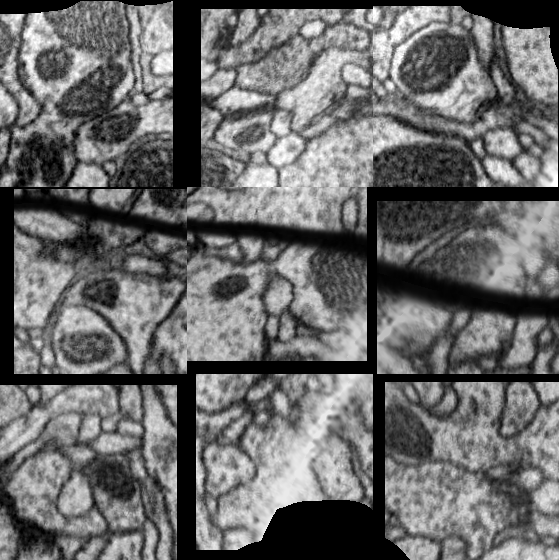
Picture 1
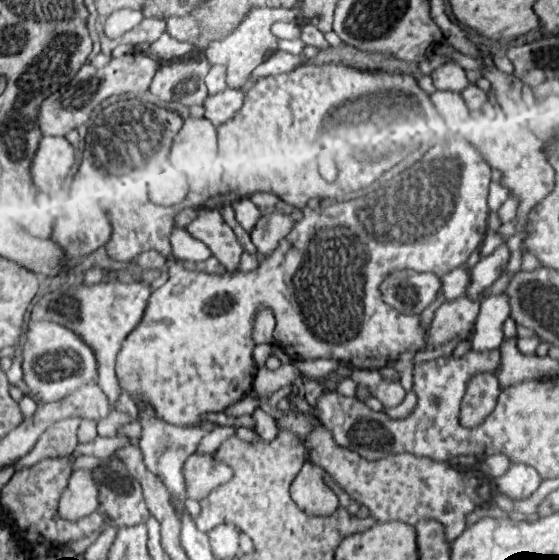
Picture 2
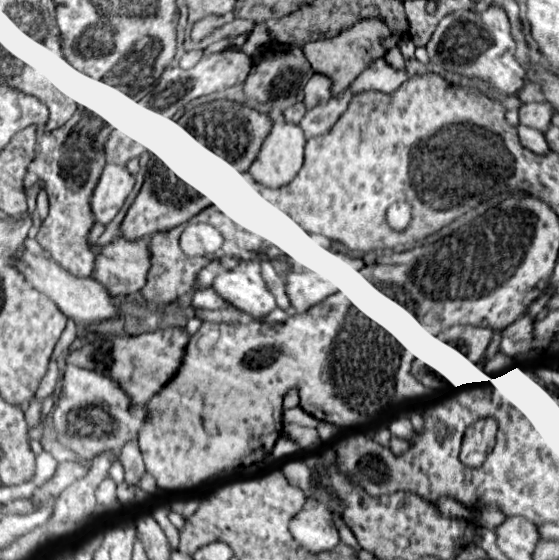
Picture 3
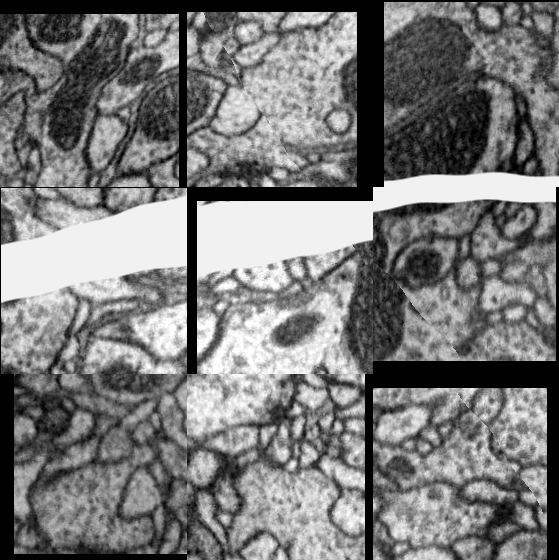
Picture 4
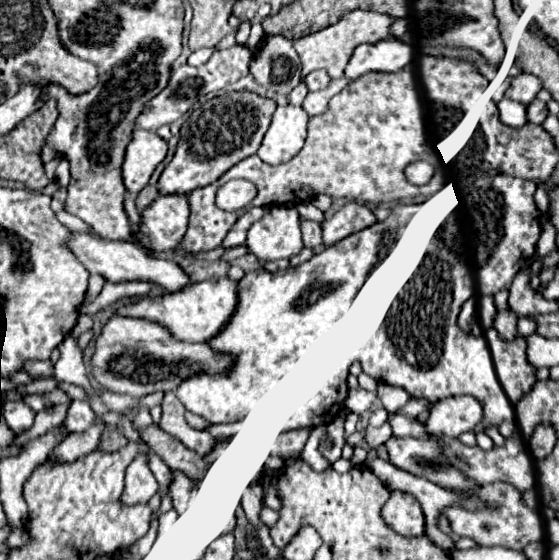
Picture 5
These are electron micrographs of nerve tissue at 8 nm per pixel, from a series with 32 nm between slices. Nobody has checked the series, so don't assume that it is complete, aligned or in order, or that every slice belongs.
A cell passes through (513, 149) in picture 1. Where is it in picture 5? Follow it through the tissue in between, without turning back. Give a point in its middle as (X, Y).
(524, 88)

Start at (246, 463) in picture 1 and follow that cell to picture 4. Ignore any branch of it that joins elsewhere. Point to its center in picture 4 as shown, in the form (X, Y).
(227, 500)

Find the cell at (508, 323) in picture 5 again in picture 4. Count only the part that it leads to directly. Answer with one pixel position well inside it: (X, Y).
(469, 274)

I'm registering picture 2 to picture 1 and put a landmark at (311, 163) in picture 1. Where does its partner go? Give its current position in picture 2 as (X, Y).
(245, 121)

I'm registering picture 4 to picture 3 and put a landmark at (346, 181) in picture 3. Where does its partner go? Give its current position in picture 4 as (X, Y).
(283, 96)

